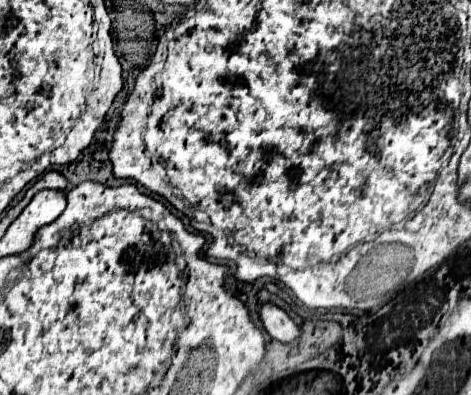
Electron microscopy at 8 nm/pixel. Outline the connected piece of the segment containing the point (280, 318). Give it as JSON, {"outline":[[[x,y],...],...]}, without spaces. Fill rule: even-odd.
{"outline":[[[262,304],[260,310],[258,310],[258,316],[262,320],[262,326],[264,330],[274,338],[274,340],[280,340],[280,342],[292,342],[300,330],[298,326],[288,318],[288,314],[274,306],[274,304]]]}

